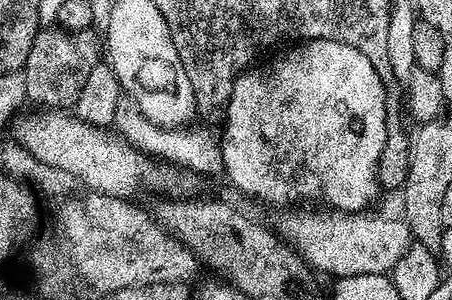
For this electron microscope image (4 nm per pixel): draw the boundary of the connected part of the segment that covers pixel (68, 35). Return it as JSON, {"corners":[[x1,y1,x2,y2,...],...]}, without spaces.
{"corners":[[62,27,55,29,40,28,33,39,33,47,29,51,29,59,25,59,21,70,28,98,33,102,40,101,40,106,53,111,63,111,74,106,85,86,95,64,101,61,101,41,91,31,70,32]]}

